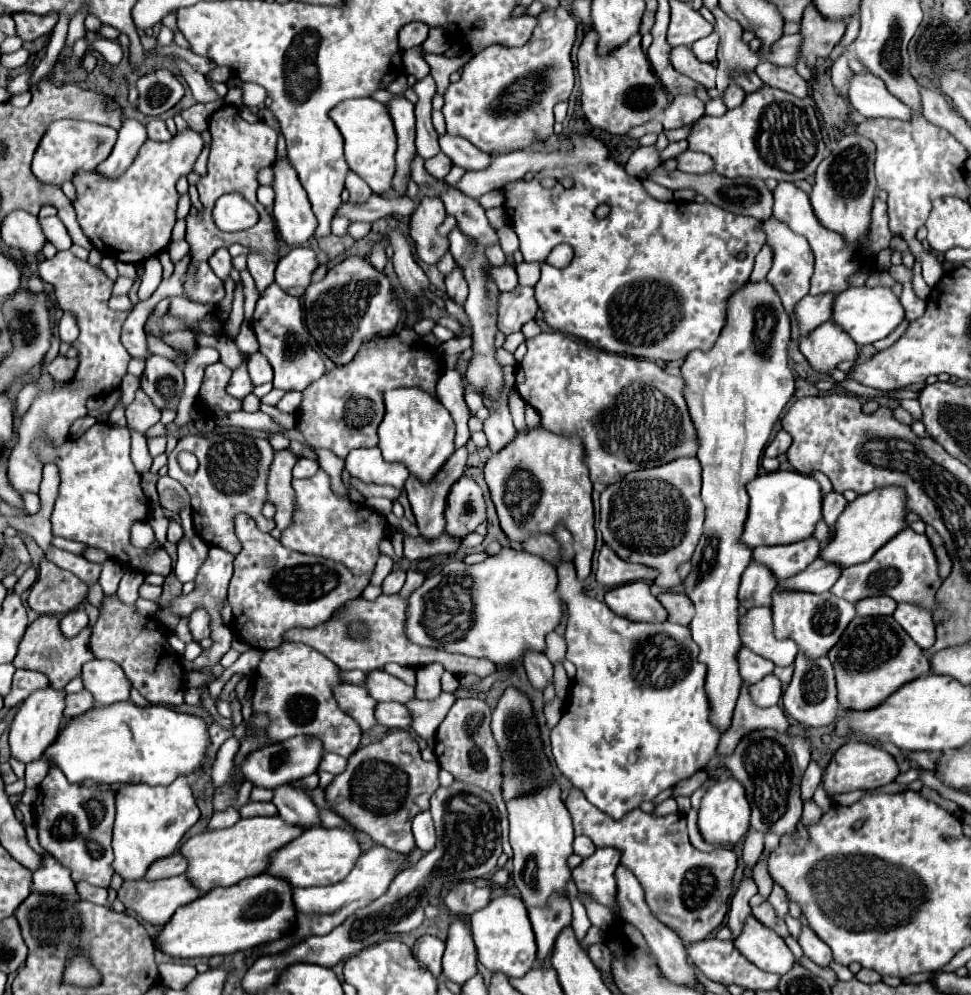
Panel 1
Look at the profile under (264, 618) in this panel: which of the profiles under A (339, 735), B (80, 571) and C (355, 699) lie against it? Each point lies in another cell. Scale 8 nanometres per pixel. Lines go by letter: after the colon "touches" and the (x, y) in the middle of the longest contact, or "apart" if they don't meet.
A: touches (272, 648)
B: apart
C: apart

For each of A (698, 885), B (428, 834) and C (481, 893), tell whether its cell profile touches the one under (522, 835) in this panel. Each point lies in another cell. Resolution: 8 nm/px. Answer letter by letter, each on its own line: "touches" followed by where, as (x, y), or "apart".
A: touches (571, 818)
B: apart
C: apart

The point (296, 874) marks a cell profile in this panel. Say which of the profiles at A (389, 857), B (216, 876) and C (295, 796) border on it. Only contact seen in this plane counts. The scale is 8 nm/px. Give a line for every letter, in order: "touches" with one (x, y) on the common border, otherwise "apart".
A: touches (334, 882)
B: touches (281, 848)
C: touches (312, 827)

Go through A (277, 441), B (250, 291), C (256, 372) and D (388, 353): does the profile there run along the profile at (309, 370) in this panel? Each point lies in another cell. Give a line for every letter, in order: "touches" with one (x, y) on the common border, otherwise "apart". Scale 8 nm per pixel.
A: apart
B: touches (254, 307)
C: touches (269, 364)
D: touches (314, 382)

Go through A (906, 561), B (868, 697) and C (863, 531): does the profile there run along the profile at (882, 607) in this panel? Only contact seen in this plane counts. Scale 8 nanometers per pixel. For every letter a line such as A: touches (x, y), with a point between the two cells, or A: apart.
A: touches (877, 595)
B: touches (873, 616)
C: apart

